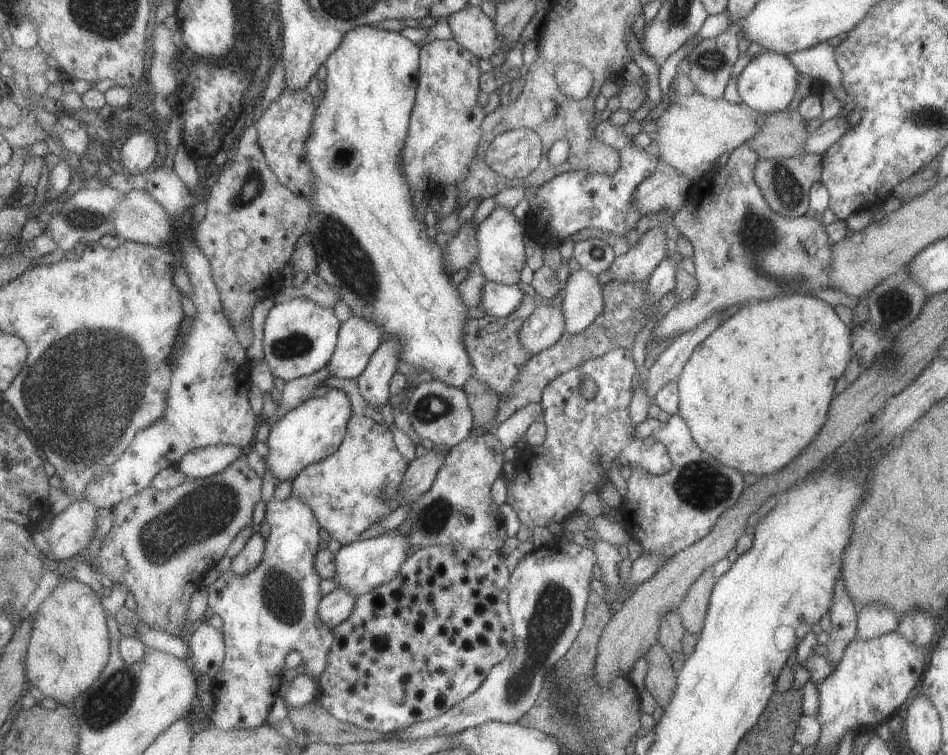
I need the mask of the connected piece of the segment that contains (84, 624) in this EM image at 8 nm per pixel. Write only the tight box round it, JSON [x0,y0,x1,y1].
[28,579,111,704]

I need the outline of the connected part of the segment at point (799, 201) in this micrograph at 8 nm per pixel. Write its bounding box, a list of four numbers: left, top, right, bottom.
[753,154,822,218]

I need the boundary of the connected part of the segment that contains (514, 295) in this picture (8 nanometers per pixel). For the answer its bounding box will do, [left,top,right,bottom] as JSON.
[478,281,524,316]

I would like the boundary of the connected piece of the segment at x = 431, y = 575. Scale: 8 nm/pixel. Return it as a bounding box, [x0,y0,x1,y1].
[317,544,515,734]

